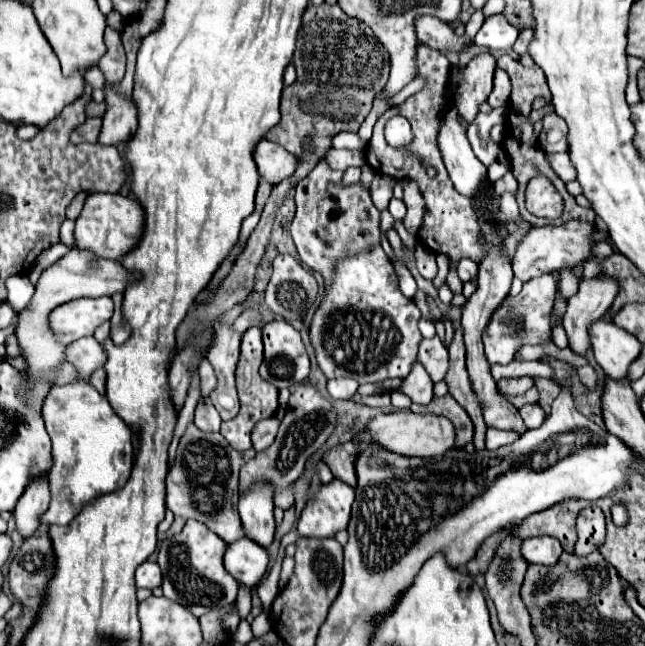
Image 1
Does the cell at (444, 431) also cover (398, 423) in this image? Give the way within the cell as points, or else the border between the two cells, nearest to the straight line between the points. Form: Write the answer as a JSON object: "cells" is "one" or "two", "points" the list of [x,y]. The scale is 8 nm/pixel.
{"cells":"one","points":[[443,437]]}

